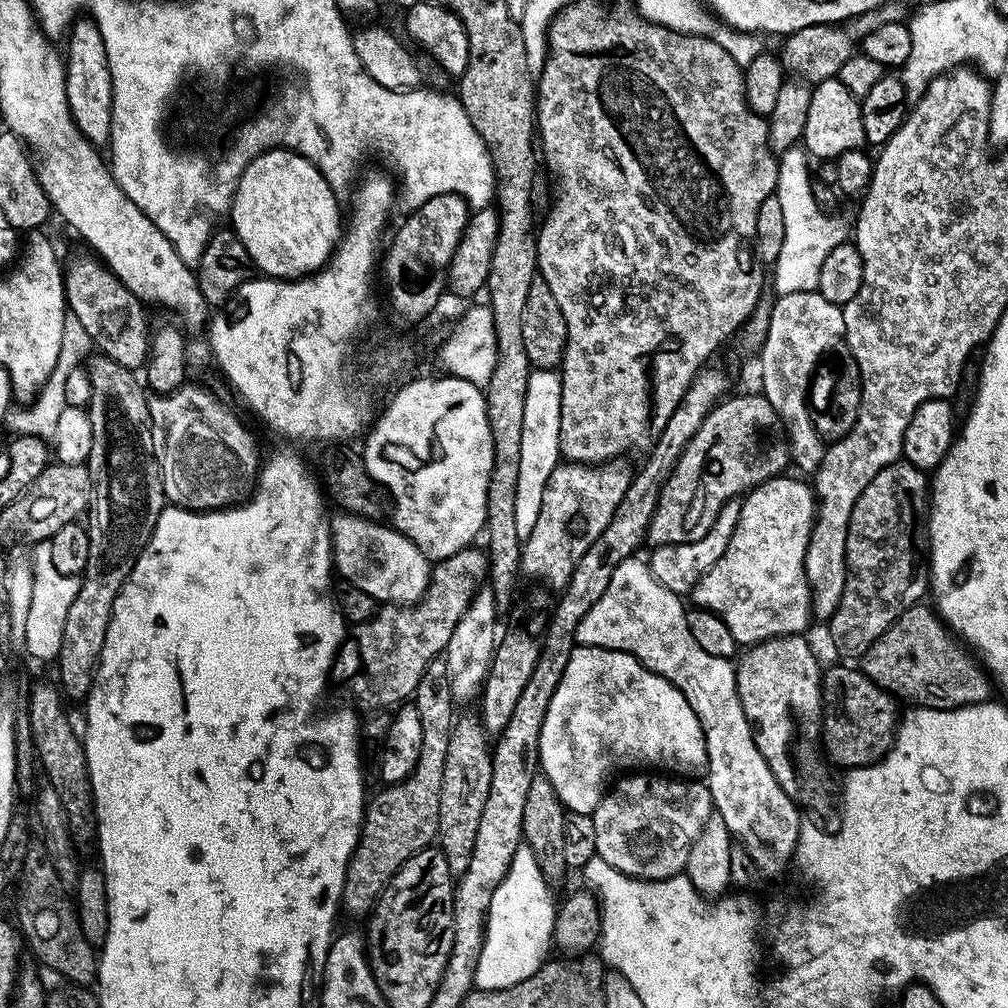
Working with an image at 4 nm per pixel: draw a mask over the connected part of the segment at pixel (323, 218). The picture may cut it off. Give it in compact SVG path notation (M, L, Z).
M273 146L266 152L255 156L253 160L248 161L248 165L244 167L240 174L240 179L236 182L236 190L232 193L232 207L230 209L230 217L232 216L232 224L230 224L231 231L235 232L237 238L242 242L242 246L246 246L246 254L250 254L253 265L257 269L260 268L265 277L275 278L278 280L299 280L301 276L310 276L314 272L320 271L328 260L331 258L333 252L336 250L336 245L342 239L342 224L340 228L340 204L336 201L338 196L337 189L331 188L326 182L326 178L315 168L310 161L302 154L298 154L291 148L283 146Z

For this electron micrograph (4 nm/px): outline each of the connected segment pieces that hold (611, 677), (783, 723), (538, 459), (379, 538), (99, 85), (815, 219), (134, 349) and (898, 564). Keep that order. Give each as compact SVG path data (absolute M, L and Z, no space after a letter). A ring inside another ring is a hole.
M577 646L542 722L539 771L550 778L550 786L568 812L591 816L609 787L608 776L629 770L663 770L676 778L707 777L702 726L683 694L628 652Z
M797 634L794 636L771 636L768 640L761 642L761 644L751 645L751 647L745 651L748 653L746 653L744 657L741 655L734 664L736 670L736 689L738 690L738 698L742 702L742 710L746 714L746 718L752 727L754 742L758 746L762 758L766 758L766 766L770 766L770 770L774 774L778 786L782 786L784 793L787 794L787 796L790 797L797 806L805 806L804 804L819 801L821 796L819 796L817 792L812 792L812 790L816 788L816 790L822 790L827 793L829 789L831 789L833 772L833 769L830 767L829 761L826 759L820 745L820 678L822 675L822 664L819 664L819 662L816 661L816 656L812 653L812 648L808 645L806 637L807 635L804 634Z
M542 369L529 371L526 382L526 404L522 406L522 451L518 454L518 495L514 497L514 519L518 525L518 538L530 538L538 510L542 510L542 490L546 478L561 463L560 411L562 410L562 382L559 371Z
M353 514L333 515L332 559L337 573L344 575L347 583L366 590L377 602L389 604L416 604L424 597L432 564L427 556L410 542L408 536L396 531L380 520L368 520Z
M80 18L71 25L67 40L68 56L66 52L64 77L70 114L80 133L89 142L97 146L107 145L112 138L112 75L102 34L95 20Z
M799 147L792 148L778 160L780 173L776 179L774 195L778 202L782 202L782 215L786 221L786 239L782 241L782 254L778 254L774 265L775 291L780 294L817 291L818 274L822 270L822 262L826 262L826 254L830 254L834 246L845 243L850 236L849 221L847 224L840 216L827 216L820 209L820 204L812 193L813 181L810 179L809 169L807 172L800 165L800 152Z
M87 255L76 256L69 264L67 261L63 269L66 307L71 315L82 322L93 345L103 355L109 356L123 368L143 369L148 358L150 339L150 323L144 313L145 305L108 269L107 264L95 255Z
M901 458L887 464L858 494L846 530L846 578L838 610L834 610L826 628L832 631L832 640L844 656L863 657L864 651L891 626L903 612L929 591L930 577L927 563L922 559L928 554L928 505L930 480L925 469L915 468Z

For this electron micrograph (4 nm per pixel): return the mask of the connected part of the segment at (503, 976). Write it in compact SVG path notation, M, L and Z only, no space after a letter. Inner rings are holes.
M526 846L520 847L514 854L502 882L494 890L494 896L490 898L488 922L484 926L484 945L480 951L474 977L477 989L498 990L506 986L521 984L526 978L532 977L547 961L550 954L548 952L552 950L552 932L557 909L554 900L552 904L552 892L548 888L551 888L549 881L545 880L532 851Z

